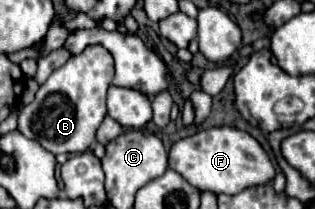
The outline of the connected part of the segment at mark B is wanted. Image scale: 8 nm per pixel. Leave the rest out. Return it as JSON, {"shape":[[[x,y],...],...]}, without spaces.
{"shape":[[[103,46],[85,48],[79,56],[57,68],[45,84],[41,84],[35,100],[21,108],[19,130],[37,140],[45,150],[57,154],[77,154],[93,146],[97,128],[107,116],[107,88],[111,86],[115,74],[115,60]]]}

